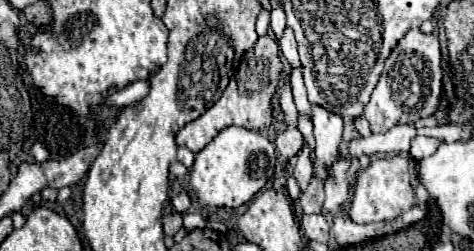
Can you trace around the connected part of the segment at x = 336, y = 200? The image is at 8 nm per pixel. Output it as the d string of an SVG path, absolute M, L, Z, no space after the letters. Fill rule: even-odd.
M342 155L340 163L336 163L336 167L332 167L332 171L328 175L328 183L324 187L324 191L326 191L324 213L328 213L328 215L338 213L348 201L348 181L346 181L348 165L350 165L350 159Z

